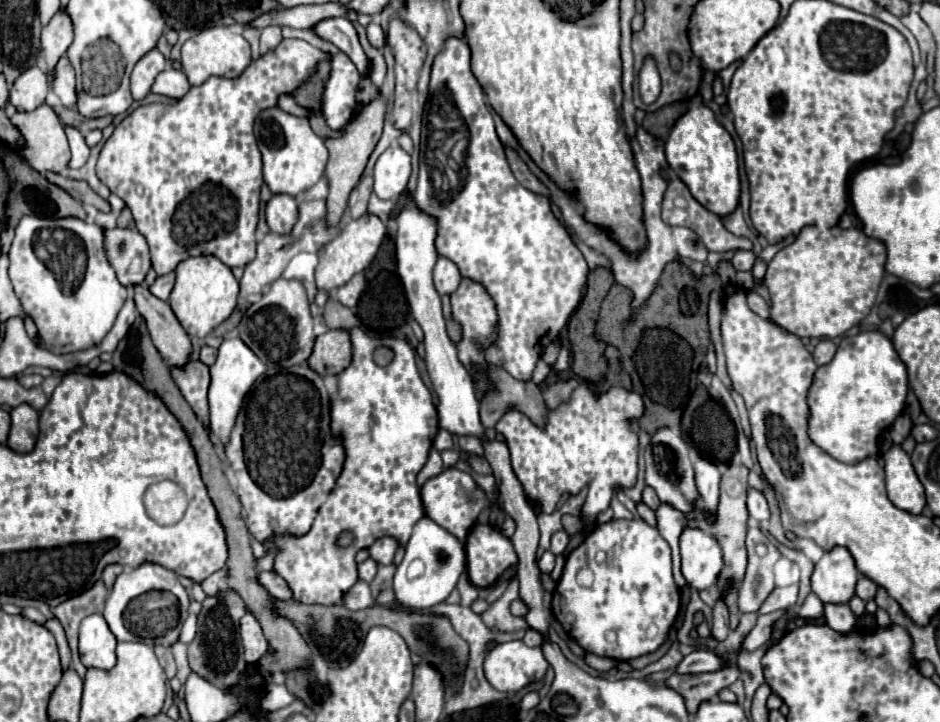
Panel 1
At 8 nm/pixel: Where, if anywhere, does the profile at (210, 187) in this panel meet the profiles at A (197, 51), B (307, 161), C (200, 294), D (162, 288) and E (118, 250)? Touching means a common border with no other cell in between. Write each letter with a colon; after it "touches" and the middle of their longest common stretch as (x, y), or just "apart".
A: touches (222, 76)
B: touches (256, 141)
C: touches (202, 255)
D: touches (166, 273)
E: touches (147, 244)

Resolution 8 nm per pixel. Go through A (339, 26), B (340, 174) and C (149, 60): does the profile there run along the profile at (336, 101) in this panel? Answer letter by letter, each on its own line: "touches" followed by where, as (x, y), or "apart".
A: touches (352, 62)
B: touches (352, 117)
C: apart

